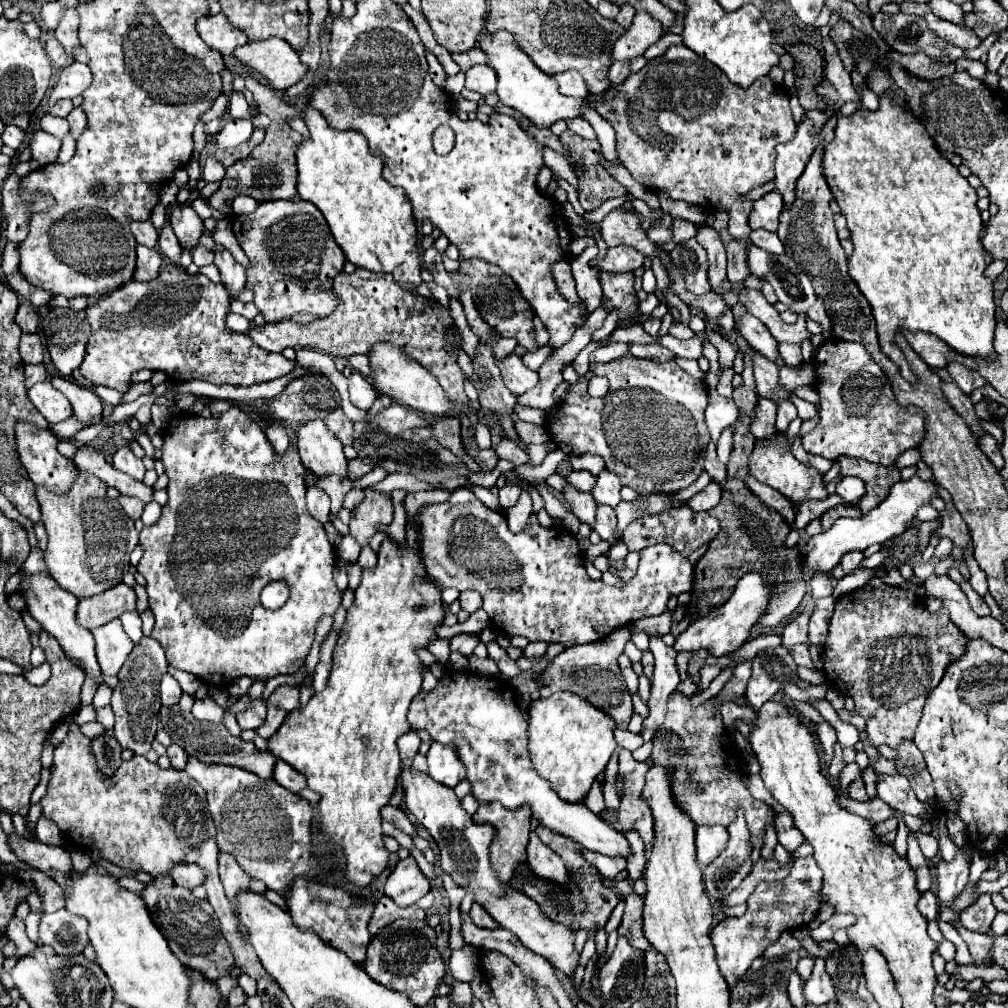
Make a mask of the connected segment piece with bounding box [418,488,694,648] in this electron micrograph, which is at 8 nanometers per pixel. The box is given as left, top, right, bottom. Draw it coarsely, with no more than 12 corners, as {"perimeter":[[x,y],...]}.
{"perimeter":[[468,488],[418,512],[440,590],[504,636],[566,648],[666,612],[694,566],[660,542],[622,588],[536,516]]}

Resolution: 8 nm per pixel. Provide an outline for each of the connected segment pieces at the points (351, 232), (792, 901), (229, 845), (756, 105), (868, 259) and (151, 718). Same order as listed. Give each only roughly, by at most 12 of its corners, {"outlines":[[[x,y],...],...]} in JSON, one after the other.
{"outlines":[[[310,102],[298,194],[346,258],[422,282],[412,204]],[[796,858],[710,938],[730,990],[784,930],[818,914],[820,868]],[[188,758],[218,850],[286,894],[332,868],[312,806],[238,766]],[[670,46],[596,108],[632,178],[724,210],[796,134],[788,92]],[[880,96],[824,176],[882,352],[996,360],[976,190]],[[142,638],[110,704],[122,748],[146,756],[156,736],[168,660]]]}

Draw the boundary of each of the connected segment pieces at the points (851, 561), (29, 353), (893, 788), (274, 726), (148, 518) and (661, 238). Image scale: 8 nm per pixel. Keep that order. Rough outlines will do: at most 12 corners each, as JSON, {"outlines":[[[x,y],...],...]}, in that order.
{"outlines":[[[846,554],[840,566],[846,574],[860,570],[864,554]],[[38,334],[20,336],[24,362],[42,362],[42,340]],[[876,774],[876,792],[890,808],[924,820],[933,808],[916,798],[908,778]],[[268,708],[266,722],[256,732],[272,736],[286,718],[286,710]],[[152,501],[144,507],[141,520],[145,526],[155,524],[162,506]],[[664,214],[647,230],[648,238],[660,246],[672,239],[673,218]]]}

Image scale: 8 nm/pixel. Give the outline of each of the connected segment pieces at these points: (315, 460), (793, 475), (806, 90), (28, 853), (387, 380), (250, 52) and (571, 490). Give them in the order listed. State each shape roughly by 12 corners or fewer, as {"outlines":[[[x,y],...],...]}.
{"outlines":[[[306,422],[296,438],[306,470],[348,478],[340,440],[324,422]],[[786,436],[757,440],[750,475],[788,500],[826,498],[822,474]],[[790,44],[804,110],[826,110],[818,86],[826,60],[808,44]],[[18,834],[8,842],[30,868],[70,874],[70,854],[64,848]],[[392,344],[370,356],[378,392],[434,416],[452,402],[434,374]],[[280,38],[248,42],[234,58],[274,90],[306,74],[298,52]],[[564,490],[570,510],[580,522],[594,526],[596,502],[576,490]]]}

